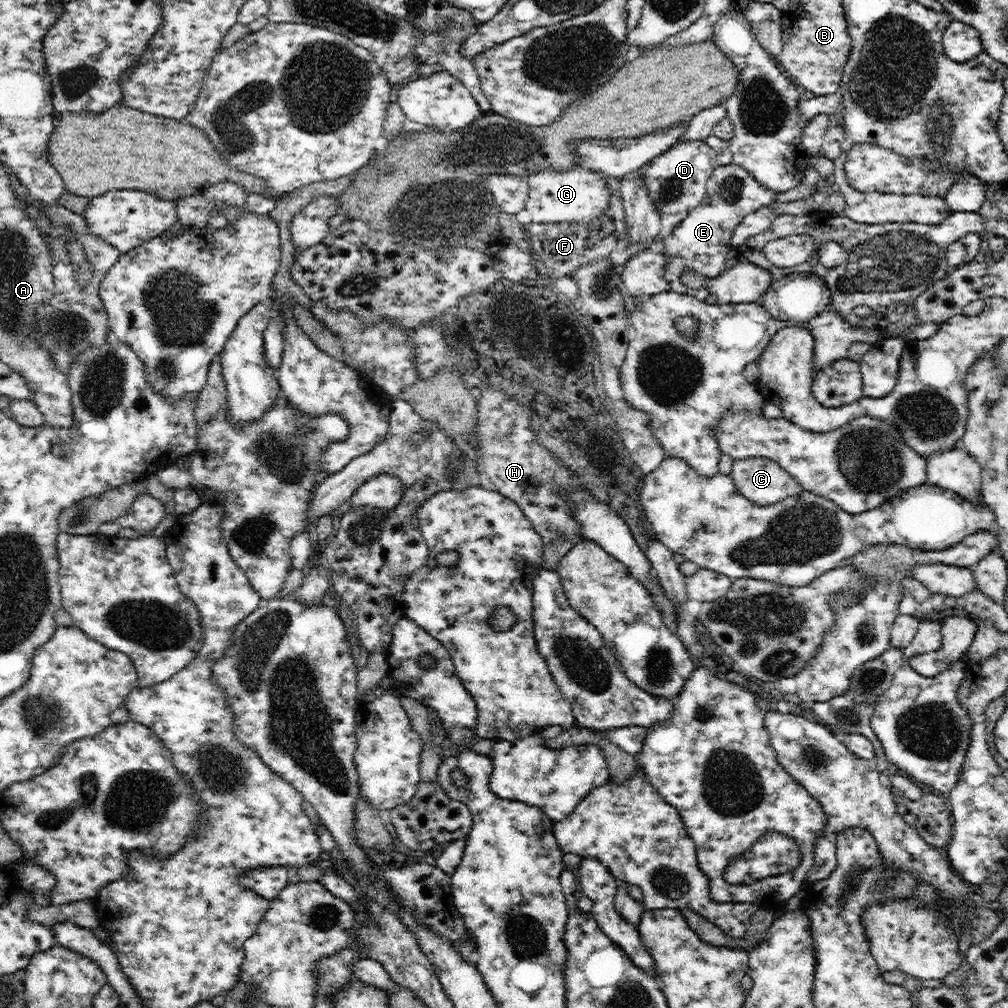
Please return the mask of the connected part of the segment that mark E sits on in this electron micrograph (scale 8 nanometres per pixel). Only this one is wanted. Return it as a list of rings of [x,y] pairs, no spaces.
[[[732,162],[727,165],[718,165],[707,182],[704,200],[688,212],[680,224],[673,228],[668,237],[663,238],[664,250],[670,255],[666,264],[666,279],[670,281],[672,292],[695,296],[704,301],[710,294],[708,288],[689,288],[680,281],[680,274],[692,270],[706,278],[716,278],[723,271],[726,256],[732,248],[731,238],[738,223],[751,212],[756,212],[764,206],[769,206],[778,198],[778,193],[766,189],[748,170]]]

